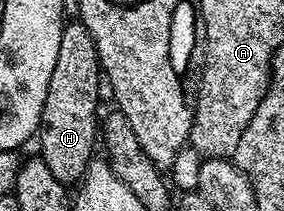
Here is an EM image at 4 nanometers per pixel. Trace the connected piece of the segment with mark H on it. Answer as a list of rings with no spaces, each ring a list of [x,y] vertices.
[[[81,19],[67,20],[62,26],[62,34],[60,35],[60,52],[56,54],[56,67],[52,67],[52,79],[48,79],[48,91],[44,99],[44,111],[40,115],[40,123],[38,124],[38,132],[36,134],[36,142],[38,141],[38,149],[40,152],[40,159],[48,167],[48,171],[52,171],[52,175],[56,175],[56,179],[60,179],[60,183],[67,187],[74,187],[81,182],[82,177],[86,173],[87,167],[90,166],[94,153],[94,141],[96,145],[96,138],[100,133],[100,113],[98,117],[98,108],[100,102],[97,97],[97,81],[100,74],[100,66],[98,63],[98,52],[96,51],[96,43],[92,43],[92,35],[88,35],[88,27],[84,27]]]

